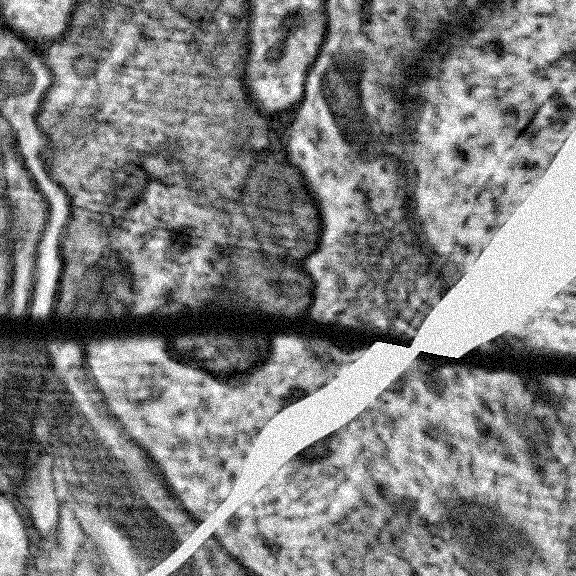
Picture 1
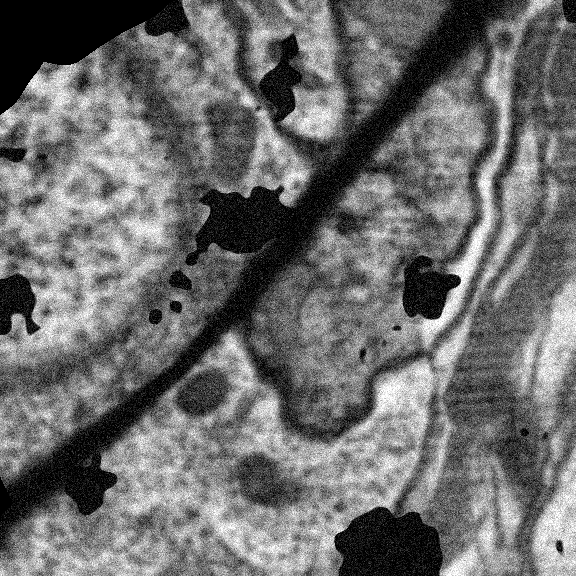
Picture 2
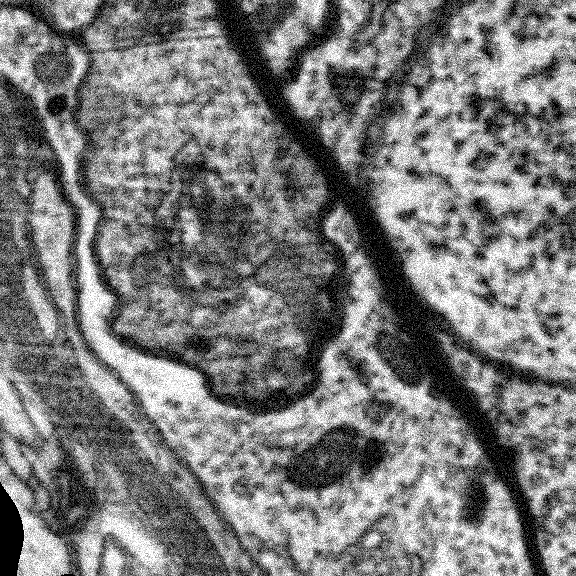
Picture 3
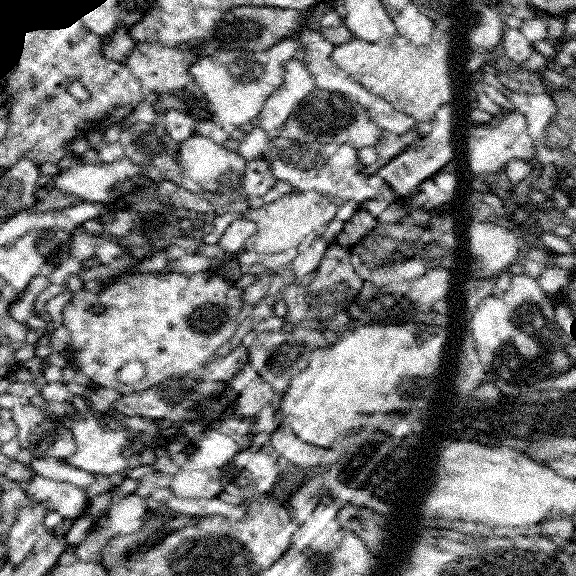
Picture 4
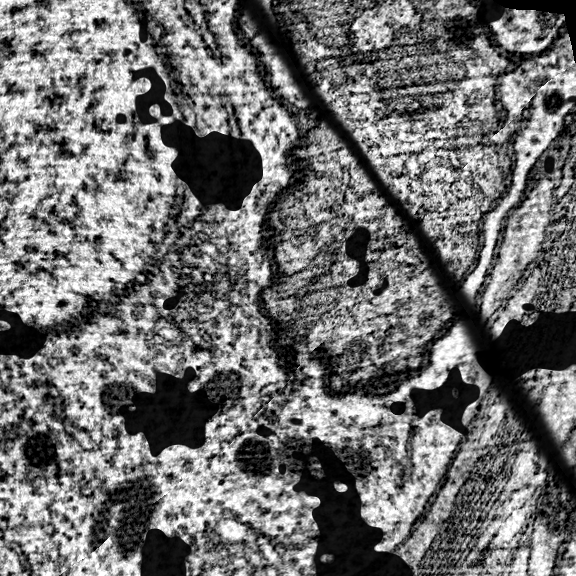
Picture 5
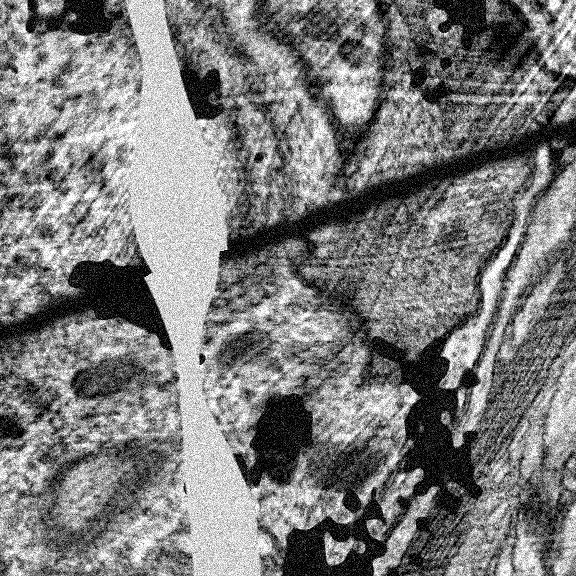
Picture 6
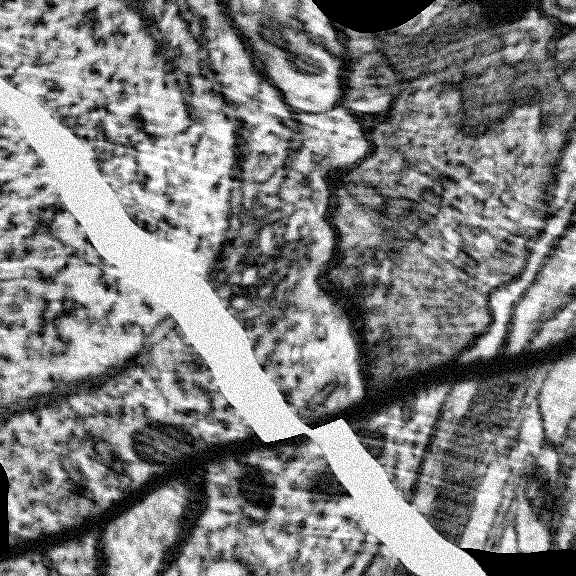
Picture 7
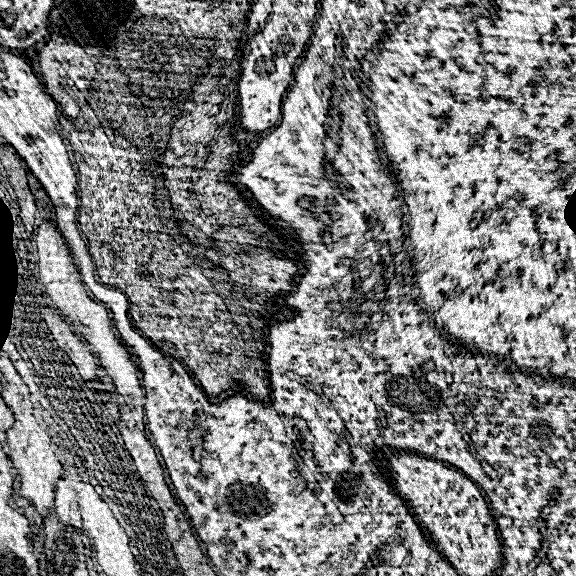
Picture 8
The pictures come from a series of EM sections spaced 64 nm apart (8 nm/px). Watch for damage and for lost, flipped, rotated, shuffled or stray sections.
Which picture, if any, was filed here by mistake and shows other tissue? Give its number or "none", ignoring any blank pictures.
4

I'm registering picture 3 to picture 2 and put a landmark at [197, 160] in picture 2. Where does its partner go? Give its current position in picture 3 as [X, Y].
[380, 116]

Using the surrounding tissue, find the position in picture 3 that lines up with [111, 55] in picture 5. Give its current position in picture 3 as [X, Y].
[451, 69]

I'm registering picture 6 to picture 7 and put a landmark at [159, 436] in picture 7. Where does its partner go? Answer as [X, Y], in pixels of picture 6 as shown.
[108, 369]

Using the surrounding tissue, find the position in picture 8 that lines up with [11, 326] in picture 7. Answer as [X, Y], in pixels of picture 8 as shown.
[564, 287]

